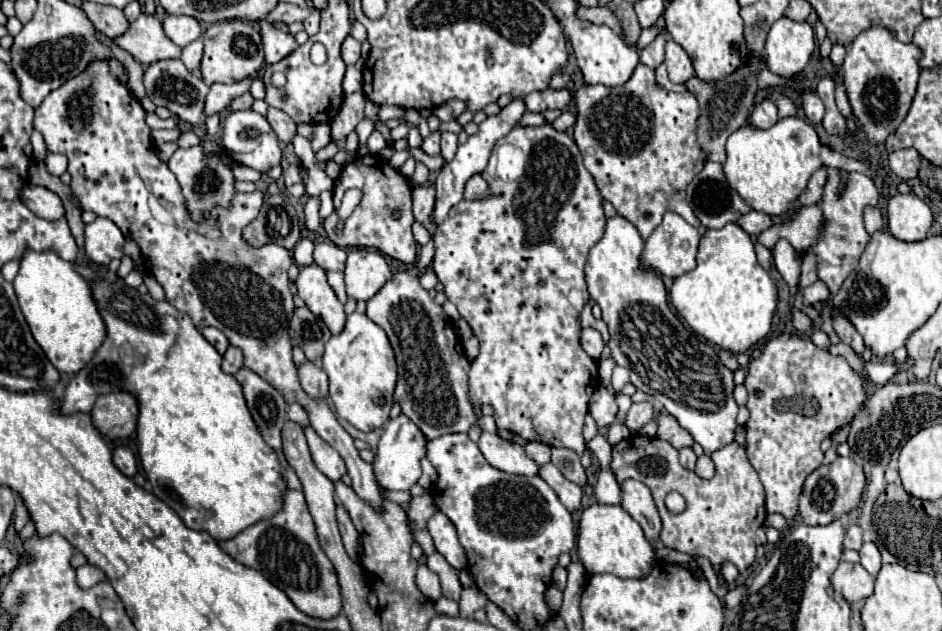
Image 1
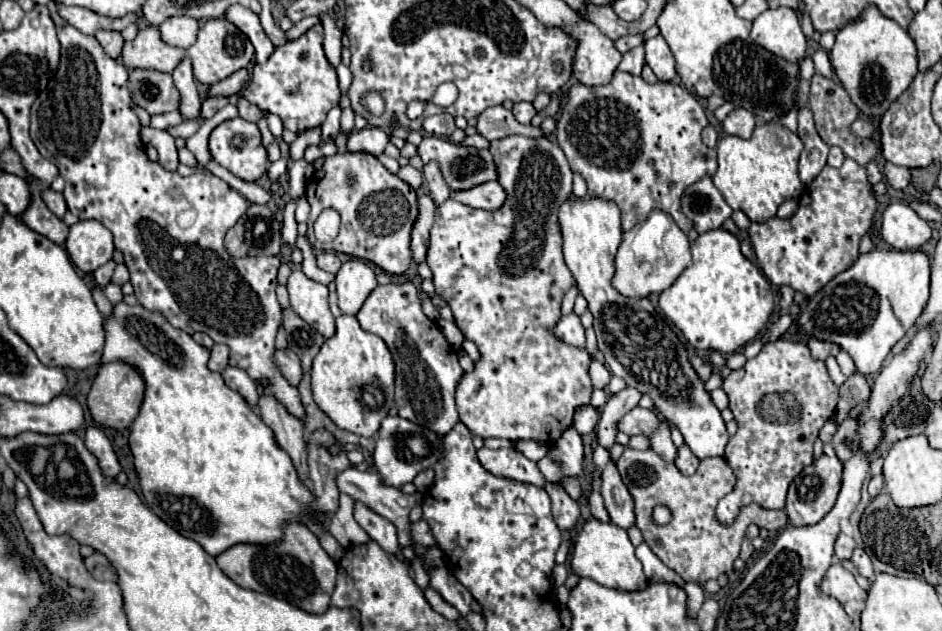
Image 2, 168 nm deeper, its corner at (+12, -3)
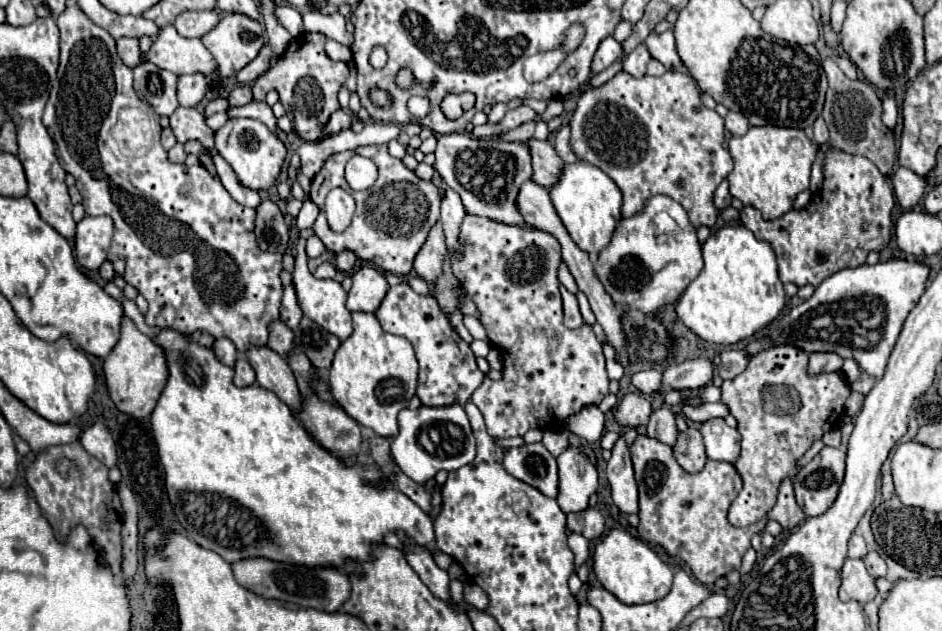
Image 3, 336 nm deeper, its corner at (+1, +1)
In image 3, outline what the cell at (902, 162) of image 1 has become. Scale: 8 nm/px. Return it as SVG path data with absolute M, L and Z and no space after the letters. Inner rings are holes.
M898 166L894 170L890 182L892 182L896 198L904 210L914 208L926 190L924 178L918 176L916 172L910 172L908 168L902 168L902 166Z

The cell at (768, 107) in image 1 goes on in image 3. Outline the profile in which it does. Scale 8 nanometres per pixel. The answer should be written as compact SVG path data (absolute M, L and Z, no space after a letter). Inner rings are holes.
M728 112L728 116L724 120L726 120L726 130L734 136L742 136L750 128L750 124L748 124L746 116L742 116L742 112Z

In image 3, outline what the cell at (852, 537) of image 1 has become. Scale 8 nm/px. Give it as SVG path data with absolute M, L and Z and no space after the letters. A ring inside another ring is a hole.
M852 534L852 538L850 538L850 542L848 542L848 556L850 558L864 558L866 556L866 542L864 542L864 538L862 538L862 534Z

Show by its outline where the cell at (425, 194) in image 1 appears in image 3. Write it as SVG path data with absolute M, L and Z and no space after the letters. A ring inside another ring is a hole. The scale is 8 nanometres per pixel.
M438 220L438 224L434 224L434 228L428 234L428 240L424 242L422 250L414 260L414 270L420 278L424 278L432 286L434 280L438 280L438 276L442 274L444 260L446 260L446 242L442 222Z

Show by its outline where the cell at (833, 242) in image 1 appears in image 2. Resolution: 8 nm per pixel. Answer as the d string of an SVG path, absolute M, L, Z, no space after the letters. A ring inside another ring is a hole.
M847 158L841 168L825 166L821 174L809 186L805 186L799 198L799 208L791 218L781 220L775 216L767 222L751 222L747 234L757 258L757 266L767 276L767 280L769 282L773 280L773 284L777 286L787 284L793 290L811 298L831 278L847 270L859 258L859 242L869 232L875 212L877 212L877 198L873 196L873 188L867 182L865 166L859 166L855 160Z

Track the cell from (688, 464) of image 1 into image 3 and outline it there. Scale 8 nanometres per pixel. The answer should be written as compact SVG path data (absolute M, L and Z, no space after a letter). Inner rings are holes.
M660 406L654 410L648 426L648 436L650 438L656 438L668 446L674 446L676 444L676 438L678 438L678 428L676 428L676 418L674 418L674 412L668 408L668 406Z

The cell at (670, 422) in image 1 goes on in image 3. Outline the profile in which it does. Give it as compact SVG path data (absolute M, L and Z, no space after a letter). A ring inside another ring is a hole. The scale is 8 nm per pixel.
M628 394L622 398L616 410L616 420L624 426L638 428L638 426L646 426L646 420L650 420L650 412L654 412L654 408L646 398Z

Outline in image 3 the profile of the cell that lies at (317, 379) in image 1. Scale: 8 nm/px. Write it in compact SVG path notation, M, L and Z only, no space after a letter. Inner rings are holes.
M282 320L272 322L270 338L268 338L268 348L278 352L282 358L288 358L288 354L294 350L294 334L292 334L292 330Z

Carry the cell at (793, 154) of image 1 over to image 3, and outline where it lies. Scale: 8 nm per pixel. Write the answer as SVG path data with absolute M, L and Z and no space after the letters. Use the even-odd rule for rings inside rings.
M752 126L744 136L732 136L728 142L728 150L734 160L734 170L728 174L730 182L730 194L738 198L744 206L754 206L762 212L766 220L776 220L788 210L792 210L792 204L796 196L802 190L810 188L810 166L814 162L814 156L818 148L808 140L804 130L800 128L782 128L782 126Z

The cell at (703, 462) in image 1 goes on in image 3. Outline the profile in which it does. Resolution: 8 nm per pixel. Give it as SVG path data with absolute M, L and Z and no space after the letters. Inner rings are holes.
M688 428L688 432L680 432L678 442L672 450L674 450L674 458L678 460L678 464L690 474L700 472L708 460L702 436L696 428Z

